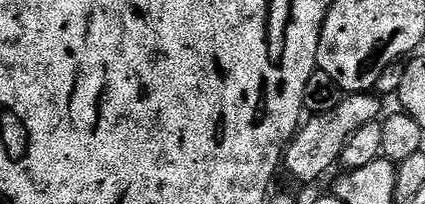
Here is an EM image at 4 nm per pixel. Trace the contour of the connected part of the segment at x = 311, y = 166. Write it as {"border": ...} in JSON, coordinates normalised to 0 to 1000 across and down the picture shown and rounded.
{"border":[[[878,446],[838,451],[807,466],[791,539],[772,539],[772,559],[751,569],[732,564],[673,716],[668,843],[711,902],[753,877],[784,804],[793,809],[802,789],[809,696],[819,696],[819,676],[838,657],[847,618],[866,618],[866,598],[889,588],[901,564],[896,505],[901,495]]]}

